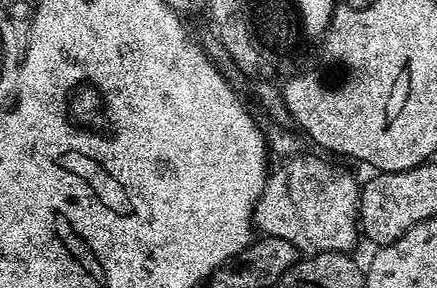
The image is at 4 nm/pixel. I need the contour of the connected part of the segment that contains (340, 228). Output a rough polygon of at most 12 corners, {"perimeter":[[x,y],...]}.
{"perimeter":[[324,156],[270,172],[253,207],[266,237],[349,253],[361,190]]}

